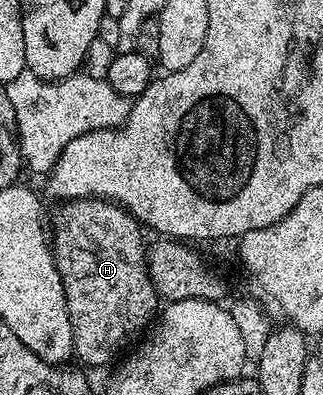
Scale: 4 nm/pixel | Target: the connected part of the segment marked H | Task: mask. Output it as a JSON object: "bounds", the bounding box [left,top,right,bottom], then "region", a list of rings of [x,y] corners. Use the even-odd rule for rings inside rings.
{"bounds":[51,197,159,366],"region":[[[87,197],[87,198],[74,198],[72,200],[65,200],[60,203],[61,206],[57,210],[57,215],[52,215],[51,218],[51,245],[53,248],[53,259],[57,265],[59,276],[63,280],[63,292],[67,300],[67,312],[71,320],[71,328],[73,329],[73,353],[76,361],[86,362],[89,366],[105,366],[145,325],[152,323],[159,314],[159,295],[155,284],[149,275],[149,260],[147,257],[147,241],[141,233],[143,227],[124,206],[110,202],[103,198]]]}

